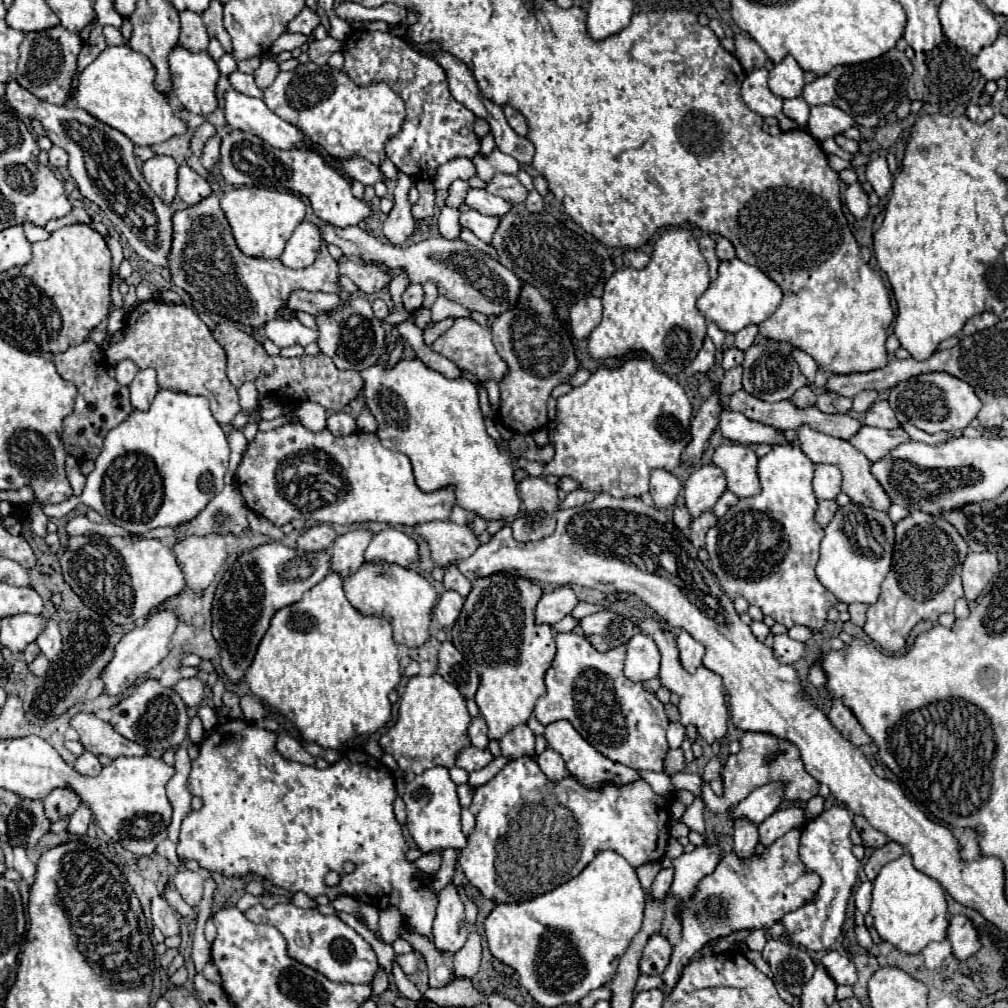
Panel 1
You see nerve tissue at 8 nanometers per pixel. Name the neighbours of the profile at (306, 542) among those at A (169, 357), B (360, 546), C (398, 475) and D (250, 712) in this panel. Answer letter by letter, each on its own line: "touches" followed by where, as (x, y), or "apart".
A: apart
B: touches (334, 542)
C: touches (322, 523)
D: apart

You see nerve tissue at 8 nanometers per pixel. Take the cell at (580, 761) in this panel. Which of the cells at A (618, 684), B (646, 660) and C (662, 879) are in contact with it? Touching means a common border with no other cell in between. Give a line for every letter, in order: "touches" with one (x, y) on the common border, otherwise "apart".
A: touches (591, 744)
B: apart
C: apart

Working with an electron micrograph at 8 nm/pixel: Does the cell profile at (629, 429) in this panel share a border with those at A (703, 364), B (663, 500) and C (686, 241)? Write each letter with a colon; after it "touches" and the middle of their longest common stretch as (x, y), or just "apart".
A: apart
B: touches (652, 471)
C: touches (657, 367)

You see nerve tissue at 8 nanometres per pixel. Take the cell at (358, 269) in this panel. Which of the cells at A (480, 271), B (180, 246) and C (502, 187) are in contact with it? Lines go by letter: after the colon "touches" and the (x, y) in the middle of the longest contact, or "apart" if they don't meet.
A: touches (367, 262)
B: touches (337, 267)
C: apart

